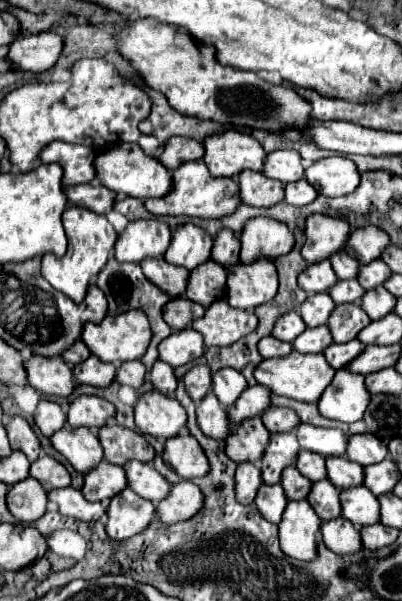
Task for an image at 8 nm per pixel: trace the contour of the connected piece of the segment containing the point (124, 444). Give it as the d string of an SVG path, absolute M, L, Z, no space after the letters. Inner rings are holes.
M105 426L99 428L97 438L103 446L105 452L105 460L123 466L127 460L147 460L147 452L149 452L149 462L155 456L155 450L147 444L147 440L129 428L123 426Z

